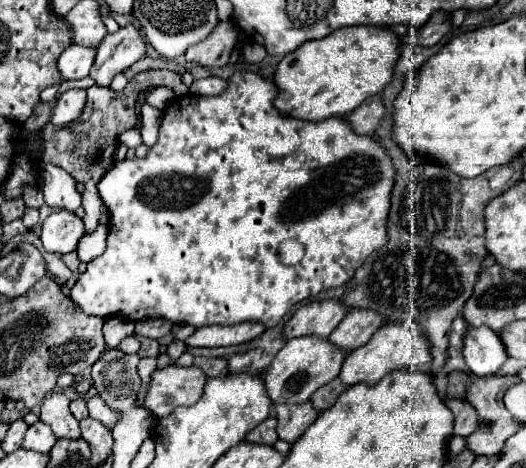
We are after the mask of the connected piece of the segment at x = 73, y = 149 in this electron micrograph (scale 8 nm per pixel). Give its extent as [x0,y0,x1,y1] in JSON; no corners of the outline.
[42,69,188,231]

